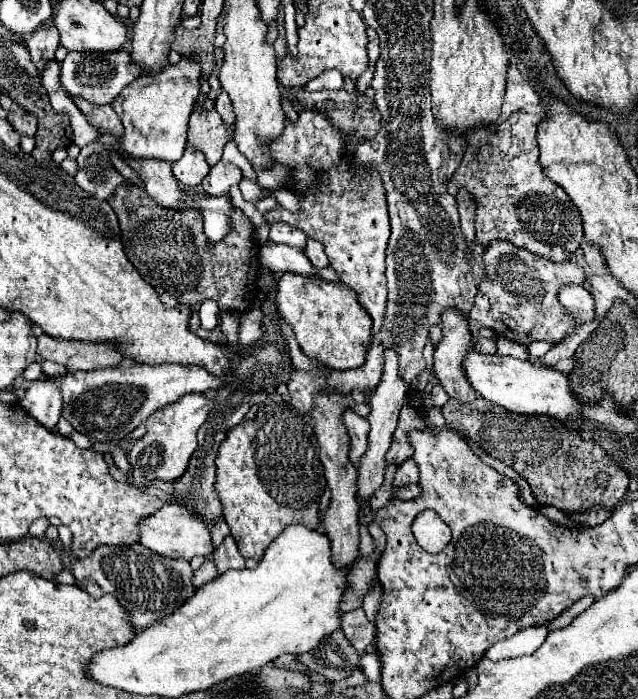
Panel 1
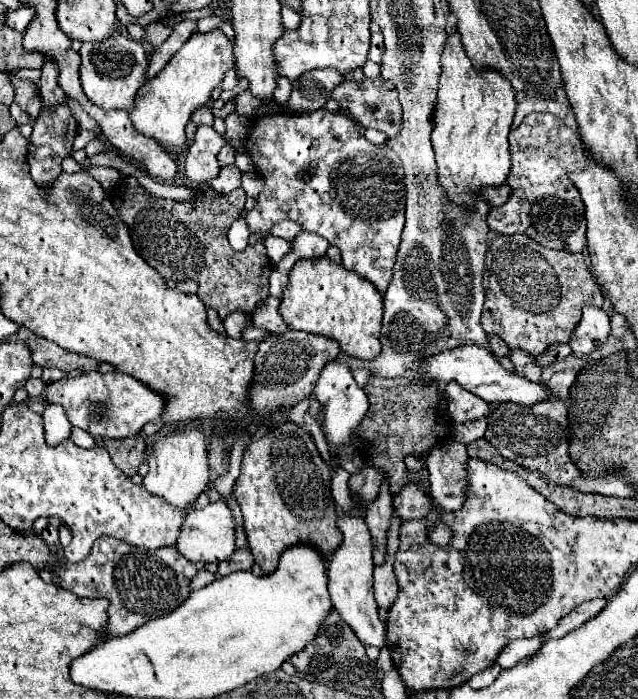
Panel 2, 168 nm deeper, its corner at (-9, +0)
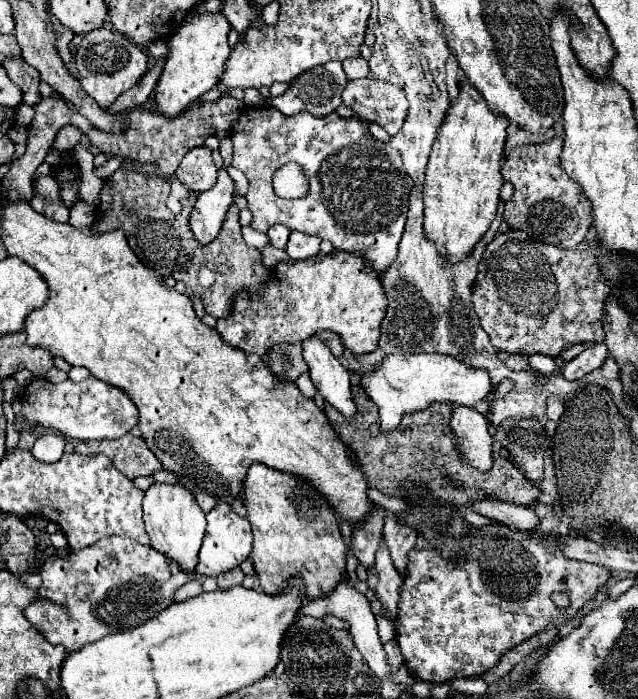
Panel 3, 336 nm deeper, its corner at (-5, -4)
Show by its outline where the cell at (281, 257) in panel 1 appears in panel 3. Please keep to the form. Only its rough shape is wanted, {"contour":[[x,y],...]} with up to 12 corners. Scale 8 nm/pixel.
{"contour":[[252,226],[242,228],[242,238],[248,246],[260,250],[268,244],[268,236]]}

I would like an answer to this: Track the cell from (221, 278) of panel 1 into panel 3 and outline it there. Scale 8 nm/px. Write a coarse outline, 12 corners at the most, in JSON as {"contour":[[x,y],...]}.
{"contour":[[118,168],[94,232],[122,230],[142,264],[182,280],[210,316],[270,278],[230,206],[208,246],[168,210],[168,180]]}

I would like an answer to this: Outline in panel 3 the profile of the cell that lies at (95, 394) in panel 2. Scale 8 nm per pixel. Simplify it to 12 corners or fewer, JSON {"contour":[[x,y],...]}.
{"contour":[[94,376],[34,378],[28,424],[114,440],[138,424],[124,392]]}

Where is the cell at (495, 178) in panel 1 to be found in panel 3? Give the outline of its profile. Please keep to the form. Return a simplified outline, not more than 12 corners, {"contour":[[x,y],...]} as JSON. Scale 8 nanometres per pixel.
{"contour":[[562,138],[516,146],[504,220],[576,248],[590,204],[560,166]]}

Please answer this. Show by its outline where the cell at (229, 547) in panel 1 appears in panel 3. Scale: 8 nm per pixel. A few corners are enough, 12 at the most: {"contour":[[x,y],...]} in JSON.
{"contour":[[240,568],[218,574],[218,588],[226,590],[242,584]]}

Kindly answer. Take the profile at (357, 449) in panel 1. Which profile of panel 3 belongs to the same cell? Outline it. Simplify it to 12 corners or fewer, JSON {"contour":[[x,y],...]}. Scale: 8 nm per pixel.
{"contour":[[384,508],[354,528],[350,548],[366,570],[382,538]]}

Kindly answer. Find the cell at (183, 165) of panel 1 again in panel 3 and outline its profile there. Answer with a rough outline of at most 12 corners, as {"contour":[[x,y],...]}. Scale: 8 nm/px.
{"contour":[[206,146],[192,148],[176,178],[194,192],[216,184],[218,170]]}

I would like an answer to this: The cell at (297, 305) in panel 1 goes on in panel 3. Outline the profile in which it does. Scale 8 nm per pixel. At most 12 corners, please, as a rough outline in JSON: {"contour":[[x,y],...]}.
{"contour":[[340,250],[276,264],[214,330],[258,356],[332,330],[378,348],[380,276]]}

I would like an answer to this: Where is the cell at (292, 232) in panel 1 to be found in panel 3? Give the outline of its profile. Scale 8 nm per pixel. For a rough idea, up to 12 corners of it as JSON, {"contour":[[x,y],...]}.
{"contour":[[282,224],[268,230],[270,244],[286,248],[290,230]]}

